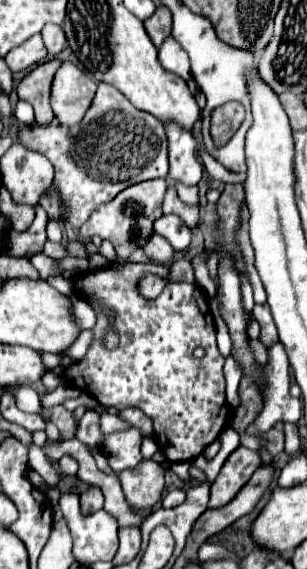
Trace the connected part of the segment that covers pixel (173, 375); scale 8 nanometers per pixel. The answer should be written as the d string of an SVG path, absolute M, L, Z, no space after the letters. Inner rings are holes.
M118 263L116 271L112 267L88 269L74 277L74 291L94 307L96 325L92 327L94 341L86 357L66 367L64 379L68 385L74 383L76 389L90 393L106 407L142 409L154 421L154 439L160 451L174 463L192 461L216 441L230 423L222 373L224 357L216 345L214 317L206 293L196 283L168 281L158 299L146 301L136 291L136 279L142 271L154 271L160 277L170 275L168 265ZM104 307L116 315L114 321L120 333L120 345L114 351L102 345L108 327ZM196 347L206 349L204 359L192 355Z

